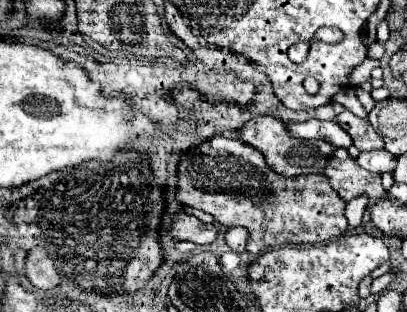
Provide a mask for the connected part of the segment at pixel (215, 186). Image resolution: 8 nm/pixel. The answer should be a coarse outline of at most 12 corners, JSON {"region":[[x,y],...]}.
{"region":[[216,135],[178,163],[176,199],[248,229],[248,251],[348,231],[324,175],[284,177]]}

